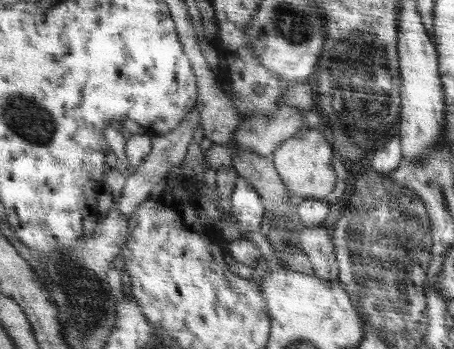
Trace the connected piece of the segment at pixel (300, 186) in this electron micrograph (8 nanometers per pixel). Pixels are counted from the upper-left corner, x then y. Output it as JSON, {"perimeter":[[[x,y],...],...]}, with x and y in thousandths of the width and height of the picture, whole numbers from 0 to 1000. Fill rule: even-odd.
{"perimeter":[[[678,364],[650,381],[601,438],[601,470],[623,527],[648,559],[672,570],[711,573],[727,562],[740,530],[740,496],[731,484],[731,421],[694,367]]]}

